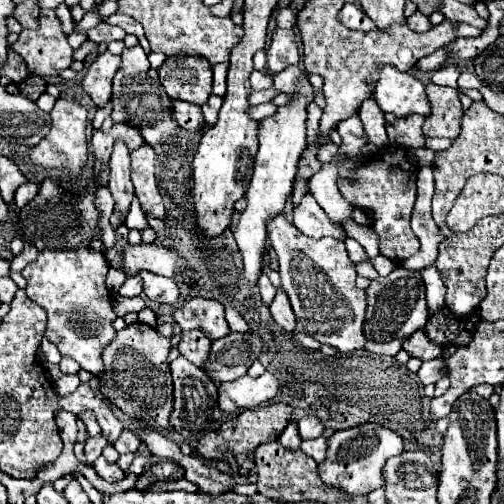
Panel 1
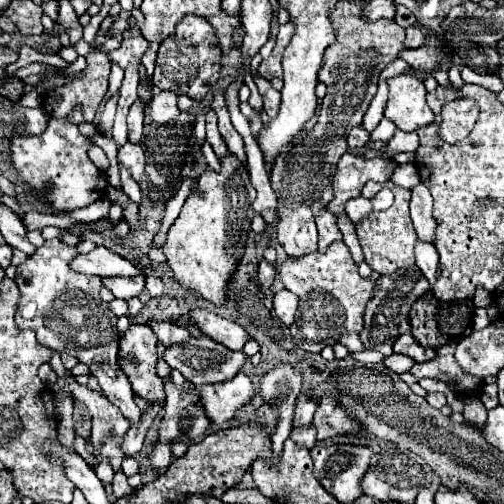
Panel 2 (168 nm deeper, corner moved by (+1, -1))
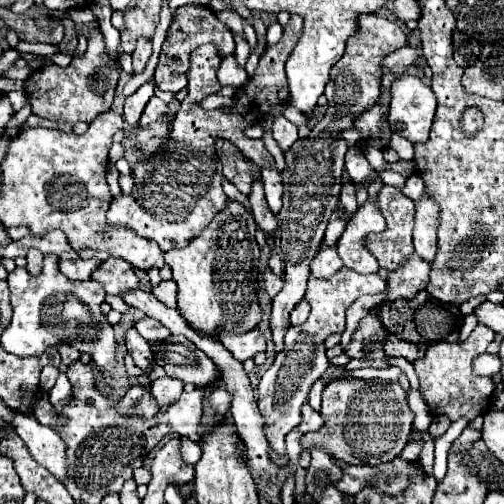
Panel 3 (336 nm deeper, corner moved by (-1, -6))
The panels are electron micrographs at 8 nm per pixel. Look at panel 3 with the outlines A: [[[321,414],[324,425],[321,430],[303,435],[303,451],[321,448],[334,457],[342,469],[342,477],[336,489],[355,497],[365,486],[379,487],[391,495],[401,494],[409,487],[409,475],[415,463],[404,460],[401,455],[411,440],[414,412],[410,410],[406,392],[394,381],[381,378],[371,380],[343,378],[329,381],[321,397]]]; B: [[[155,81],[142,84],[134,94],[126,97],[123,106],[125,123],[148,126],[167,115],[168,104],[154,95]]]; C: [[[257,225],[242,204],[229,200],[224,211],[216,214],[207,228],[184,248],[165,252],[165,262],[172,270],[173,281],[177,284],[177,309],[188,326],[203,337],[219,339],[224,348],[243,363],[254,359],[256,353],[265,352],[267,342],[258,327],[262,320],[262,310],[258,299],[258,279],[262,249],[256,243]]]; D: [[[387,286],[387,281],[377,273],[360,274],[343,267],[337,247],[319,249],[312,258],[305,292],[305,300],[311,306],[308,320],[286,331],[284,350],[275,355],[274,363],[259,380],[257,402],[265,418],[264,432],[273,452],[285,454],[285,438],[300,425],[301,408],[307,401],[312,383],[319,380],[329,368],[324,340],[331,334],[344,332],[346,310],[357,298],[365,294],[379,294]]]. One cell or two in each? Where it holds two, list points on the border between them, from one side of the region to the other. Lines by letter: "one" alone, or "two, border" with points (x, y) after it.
A: two, border (400, 457), (398, 456), (390, 461), (380, 462), (373, 466), (359, 466), (342, 462)
B: two, border (154, 96), (143, 107), (137, 121), (139, 124)
C: two, border (256, 326), (254, 329), (244, 333), (231, 333), (221, 329), (218, 332), (218, 337)
D: two, border (343, 267), (328, 277), (310, 277)

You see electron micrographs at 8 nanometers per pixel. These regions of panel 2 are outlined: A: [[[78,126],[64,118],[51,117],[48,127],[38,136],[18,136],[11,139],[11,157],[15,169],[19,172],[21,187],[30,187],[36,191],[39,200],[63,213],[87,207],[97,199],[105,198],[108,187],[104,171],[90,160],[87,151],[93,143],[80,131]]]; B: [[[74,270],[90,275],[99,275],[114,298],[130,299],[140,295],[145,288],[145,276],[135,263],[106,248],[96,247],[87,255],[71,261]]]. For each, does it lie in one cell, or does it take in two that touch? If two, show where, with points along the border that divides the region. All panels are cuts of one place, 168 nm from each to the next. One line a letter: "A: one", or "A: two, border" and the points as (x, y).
A: one
B: two, border (142, 276), (109, 276), (103, 278)

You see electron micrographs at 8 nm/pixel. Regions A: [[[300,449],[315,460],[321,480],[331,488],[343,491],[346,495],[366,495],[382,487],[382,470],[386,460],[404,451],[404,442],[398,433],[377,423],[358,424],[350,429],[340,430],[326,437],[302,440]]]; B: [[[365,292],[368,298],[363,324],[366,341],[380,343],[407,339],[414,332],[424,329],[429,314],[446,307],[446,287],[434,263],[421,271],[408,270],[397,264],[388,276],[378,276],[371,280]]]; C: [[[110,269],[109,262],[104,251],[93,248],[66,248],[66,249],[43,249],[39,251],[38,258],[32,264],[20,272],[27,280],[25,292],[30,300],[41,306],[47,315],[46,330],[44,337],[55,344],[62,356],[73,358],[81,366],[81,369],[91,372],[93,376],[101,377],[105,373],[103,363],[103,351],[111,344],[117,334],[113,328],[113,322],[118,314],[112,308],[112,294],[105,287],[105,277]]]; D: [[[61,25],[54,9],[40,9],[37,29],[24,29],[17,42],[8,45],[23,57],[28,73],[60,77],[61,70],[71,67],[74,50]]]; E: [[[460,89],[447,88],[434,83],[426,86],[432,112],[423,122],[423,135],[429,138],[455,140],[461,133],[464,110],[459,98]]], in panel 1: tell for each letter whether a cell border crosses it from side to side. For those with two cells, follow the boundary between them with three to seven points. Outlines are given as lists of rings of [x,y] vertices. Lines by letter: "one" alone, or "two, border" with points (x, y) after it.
A: two, border (328, 437), (326, 440), (325, 458), (318, 463)
B: two, border (420, 271), (425, 289), (426, 308), (430, 313)
C: one
D: one
E: one

